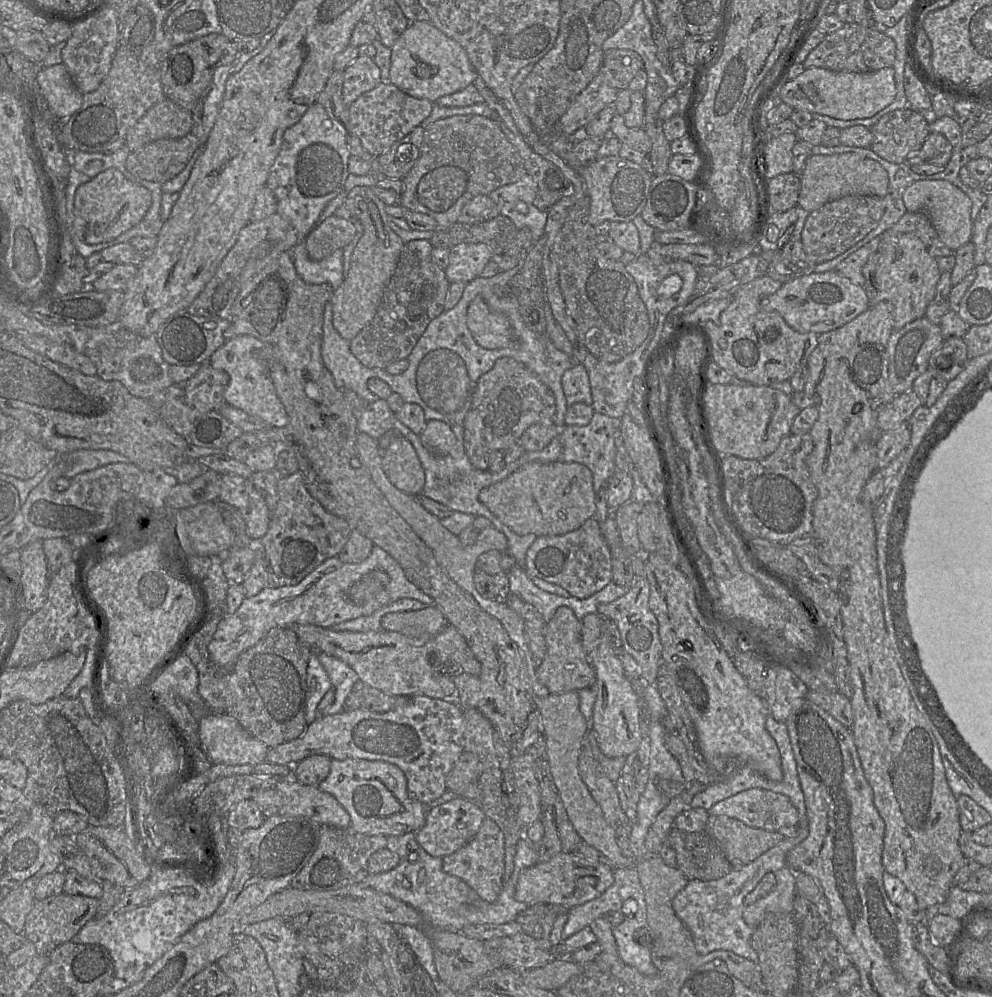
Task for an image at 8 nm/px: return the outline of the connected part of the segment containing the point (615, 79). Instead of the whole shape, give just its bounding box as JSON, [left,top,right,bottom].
[602,48,643,91]

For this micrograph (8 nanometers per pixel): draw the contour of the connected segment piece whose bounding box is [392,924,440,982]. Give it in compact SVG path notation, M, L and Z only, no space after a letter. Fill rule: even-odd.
M404 924L392 926L400 939L409 946L418 964L428 973L431 980L440 980L434 963L433 948L423 928Z

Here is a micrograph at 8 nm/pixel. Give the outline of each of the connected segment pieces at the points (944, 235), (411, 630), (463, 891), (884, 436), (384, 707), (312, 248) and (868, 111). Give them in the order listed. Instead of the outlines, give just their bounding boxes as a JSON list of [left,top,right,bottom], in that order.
[[903,180,973,252],[381,604,448,641],[357,836,538,932],[877,423,911,468],[344,680,409,713],[305,215,356,261],[780,66,896,120]]

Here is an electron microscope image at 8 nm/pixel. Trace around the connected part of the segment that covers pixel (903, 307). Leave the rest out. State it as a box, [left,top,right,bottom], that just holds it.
[862,235,941,331]

